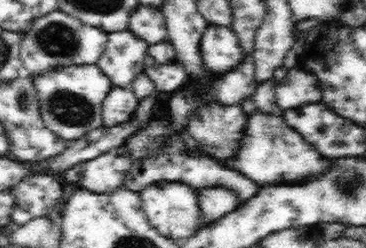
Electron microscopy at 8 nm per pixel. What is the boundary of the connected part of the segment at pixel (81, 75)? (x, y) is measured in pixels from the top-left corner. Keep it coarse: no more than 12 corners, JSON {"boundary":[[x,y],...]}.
{"boundary":[[97,64],[32,76],[40,116],[78,140],[114,88]]}

